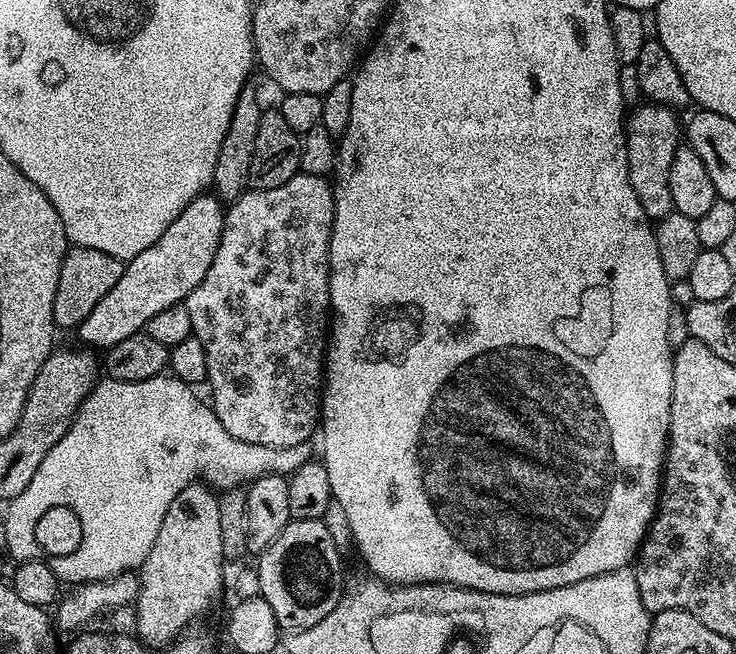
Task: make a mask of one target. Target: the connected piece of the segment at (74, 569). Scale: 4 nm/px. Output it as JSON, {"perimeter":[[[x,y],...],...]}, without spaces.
{"perimeter":[[[171,374],[146,382],[101,379],[67,425],[64,437],[42,458],[34,478],[30,478],[30,486],[7,505],[4,540],[13,561],[45,560],[57,580],[70,580],[75,585],[111,580],[139,569],[150,554],[150,546],[154,546],[158,526],[162,526],[170,502],[190,482],[187,472],[208,468],[224,456],[220,448],[204,448],[208,436],[218,432],[215,415],[205,418],[205,433],[192,432],[200,424],[199,414],[192,412],[192,392],[189,385]]]}

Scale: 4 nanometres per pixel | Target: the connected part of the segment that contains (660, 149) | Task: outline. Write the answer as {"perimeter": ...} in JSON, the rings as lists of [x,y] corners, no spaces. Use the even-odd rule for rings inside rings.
{"perimeter":[[[644,102],[636,109],[637,112],[633,116],[631,113],[626,120],[628,177],[634,194],[638,194],[638,202],[642,202],[642,210],[646,210],[648,219],[655,222],[674,211],[670,198],[670,166],[674,154],[682,147],[682,124],[676,121],[675,111],[658,104]]]}

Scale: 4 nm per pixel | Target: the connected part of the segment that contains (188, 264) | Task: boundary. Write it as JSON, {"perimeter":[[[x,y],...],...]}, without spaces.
{"perimeter":[[[201,194],[193,198],[186,210],[166,226],[166,234],[162,234],[154,246],[142,250],[142,254],[124,264],[124,273],[118,278],[114,290],[110,290],[110,294],[106,294],[106,298],[102,298],[80,324],[78,335],[84,343],[81,345],[96,350],[118,346],[118,342],[130,338],[130,334],[145,331],[150,318],[166,310],[166,306],[187,301],[194,286],[206,278],[210,262],[214,262],[224,229],[225,211],[225,205],[215,195]]]}

